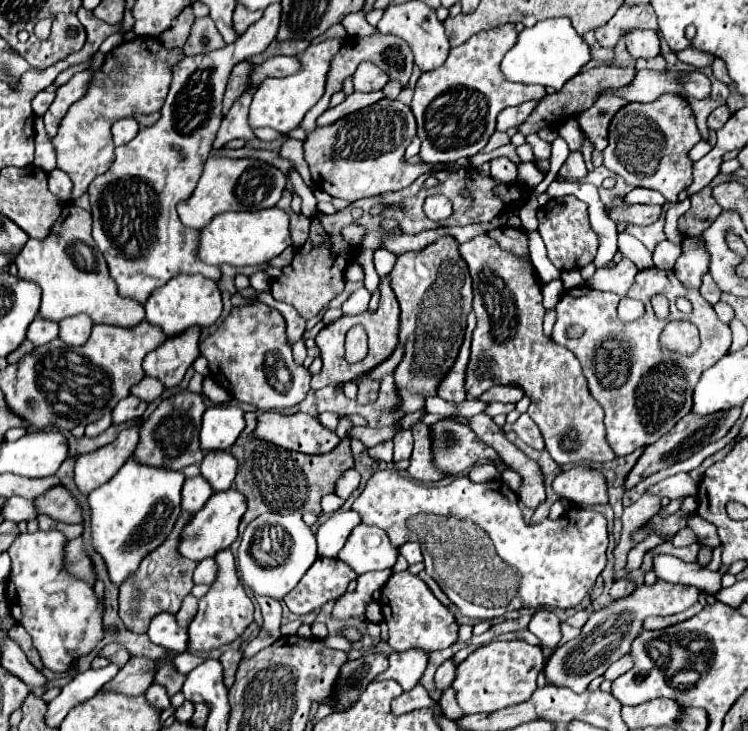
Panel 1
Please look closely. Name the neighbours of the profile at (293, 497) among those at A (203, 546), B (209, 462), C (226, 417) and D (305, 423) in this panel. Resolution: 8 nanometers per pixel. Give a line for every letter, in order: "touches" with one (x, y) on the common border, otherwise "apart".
A: touches (244, 498)
B: touches (237, 466)
C: touches (241, 432)
D: touches (286, 448)

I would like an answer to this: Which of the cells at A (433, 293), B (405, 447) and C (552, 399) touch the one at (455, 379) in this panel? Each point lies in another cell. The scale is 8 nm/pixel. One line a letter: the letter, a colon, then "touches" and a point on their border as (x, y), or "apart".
A: touches (457, 354)
B: apart
C: touches (469, 353)

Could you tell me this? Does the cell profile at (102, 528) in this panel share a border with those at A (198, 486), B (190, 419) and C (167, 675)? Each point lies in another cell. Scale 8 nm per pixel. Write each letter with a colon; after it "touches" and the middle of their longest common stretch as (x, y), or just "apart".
A: touches (181, 496)
B: touches (155, 467)
C: apart

